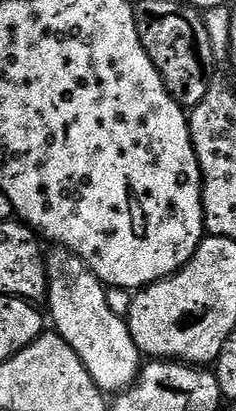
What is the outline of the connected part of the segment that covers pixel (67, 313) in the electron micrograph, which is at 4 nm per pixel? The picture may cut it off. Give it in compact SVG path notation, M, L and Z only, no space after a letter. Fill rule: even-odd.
M65 249L54 250L58 251L45 256L46 290L50 299L48 319L54 322L53 330L78 354L101 391L118 393L129 388L140 370L140 352L132 341L129 322L108 309L106 287L86 268L83 259Z

